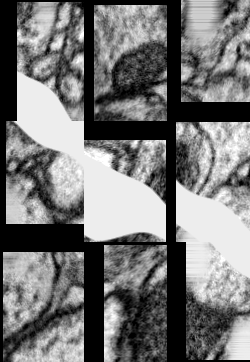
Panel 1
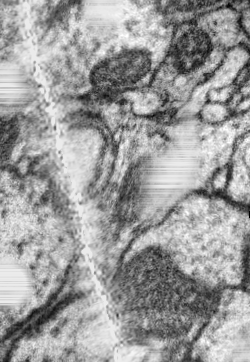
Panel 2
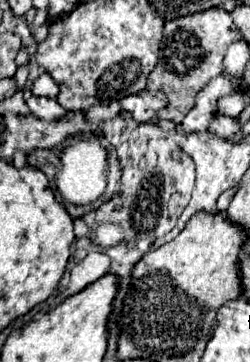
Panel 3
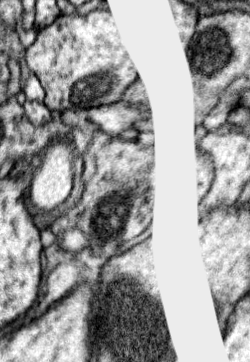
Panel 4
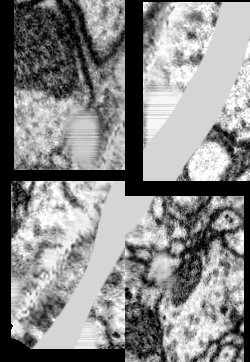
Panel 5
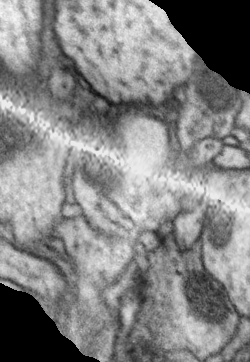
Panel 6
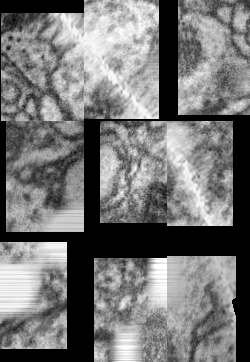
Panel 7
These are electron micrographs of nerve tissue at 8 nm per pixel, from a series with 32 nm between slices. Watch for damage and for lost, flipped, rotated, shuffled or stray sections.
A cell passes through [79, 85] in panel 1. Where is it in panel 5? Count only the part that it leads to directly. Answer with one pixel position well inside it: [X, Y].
[225, 220]

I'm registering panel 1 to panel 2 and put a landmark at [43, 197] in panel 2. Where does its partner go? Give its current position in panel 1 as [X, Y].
[30, 193]

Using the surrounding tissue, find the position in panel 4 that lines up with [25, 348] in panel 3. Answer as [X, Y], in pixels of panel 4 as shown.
[16, 351]

